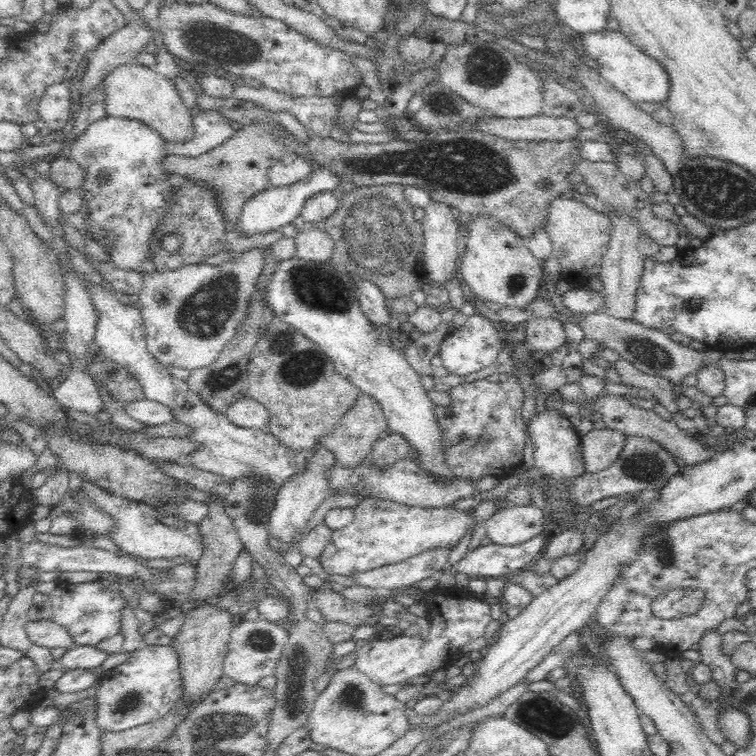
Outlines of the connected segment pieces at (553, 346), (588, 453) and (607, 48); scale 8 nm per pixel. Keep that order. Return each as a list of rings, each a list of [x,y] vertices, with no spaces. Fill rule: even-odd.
[[[530,318],[525,322],[525,342],[537,355],[546,360],[549,354],[563,348],[566,334],[562,323],[552,318]]]
[[[592,429],[581,436],[582,458],[586,472],[594,473],[609,467],[622,452],[625,434],[605,429]]]
[[[604,29],[594,34],[573,35],[586,49],[587,56],[598,61],[596,71],[606,79],[616,91],[630,100],[630,103],[640,106],[643,103],[665,105],[670,95],[670,75],[662,67],[662,63],[643,53],[630,39],[620,31]]]

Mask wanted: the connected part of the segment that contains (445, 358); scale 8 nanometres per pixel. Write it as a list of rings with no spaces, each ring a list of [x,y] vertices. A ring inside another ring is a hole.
[[[476,312],[468,317],[467,321],[460,328],[454,328],[442,342],[439,355],[443,367],[448,374],[456,374],[460,378],[470,378],[478,374],[482,368],[492,366],[498,354],[502,354],[502,333],[496,333],[494,324],[482,314]]]

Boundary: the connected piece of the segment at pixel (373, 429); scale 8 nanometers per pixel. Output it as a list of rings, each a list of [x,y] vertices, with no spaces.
[[[360,394],[354,406],[342,416],[340,424],[328,436],[318,440],[316,447],[324,447],[336,457],[337,462],[346,468],[360,466],[368,456],[371,456],[375,440],[378,440],[382,431],[387,428],[386,415],[374,397]]]

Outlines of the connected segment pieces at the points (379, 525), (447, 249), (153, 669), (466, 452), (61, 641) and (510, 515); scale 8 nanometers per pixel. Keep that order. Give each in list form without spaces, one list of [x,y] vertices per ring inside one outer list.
[[[368,497],[353,509],[352,522],[346,528],[332,531],[328,546],[317,560],[323,568],[324,575],[349,576],[366,573],[380,566],[408,560],[416,554],[422,554],[434,548],[450,548],[451,550],[466,534],[474,532],[474,526],[476,526],[474,509],[456,510],[453,507],[423,509],[422,507],[404,506],[391,500]]]
[[[432,200],[430,204],[424,208],[424,216],[420,220],[424,232],[423,244],[425,258],[423,265],[427,273],[427,278],[443,287],[448,280],[454,278],[454,273],[458,272],[458,261],[460,260],[457,240],[462,233],[450,209],[450,205],[440,204]]]
[[[141,644],[135,654],[121,666],[112,670],[110,678],[101,678],[95,694],[96,725],[102,733],[118,733],[148,722],[155,722],[166,717],[173,710],[183,695],[183,680],[179,666],[179,655],[171,646],[150,646]]]
[[[494,373],[470,384],[460,384],[452,388],[447,395],[448,398],[451,399],[451,404],[440,404],[440,418],[442,418],[442,420],[438,419],[437,421],[440,425],[440,428],[442,429],[441,449],[445,454],[445,464],[447,464],[447,467],[451,470],[451,473],[453,476],[455,476],[456,479],[469,479],[470,481],[478,481],[482,480],[482,478],[486,478],[486,476],[501,478],[523,468],[523,452],[524,446],[526,446],[527,433],[526,429],[524,428],[524,421],[522,421],[521,411],[522,404],[524,402],[524,394],[518,379],[514,375],[508,373]]]
[[[52,620],[28,622],[26,627],[27,636],[34,645],[39,645],[46,649],[62,648],[67,651],[75,648],[69,633],[52,622]]]
[[[508,506],[498,510],[485,521],[485,530],[492,544],[518,546],[545,534],[544,515],[538,506]]]

